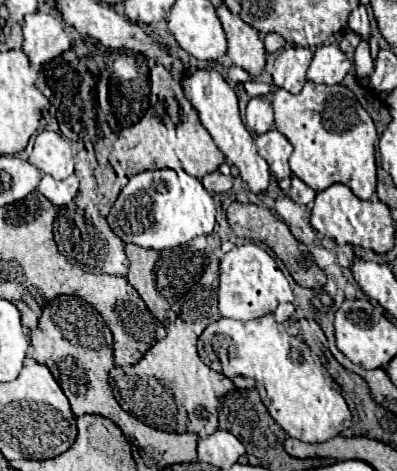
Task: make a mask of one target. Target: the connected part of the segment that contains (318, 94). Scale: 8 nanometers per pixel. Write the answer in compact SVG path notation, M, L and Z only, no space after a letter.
M307 82L299 94L277 88L272 95L274 127L291 142L291 172L315 192L341 182L361 200L375 194L375 124L345 86Z

